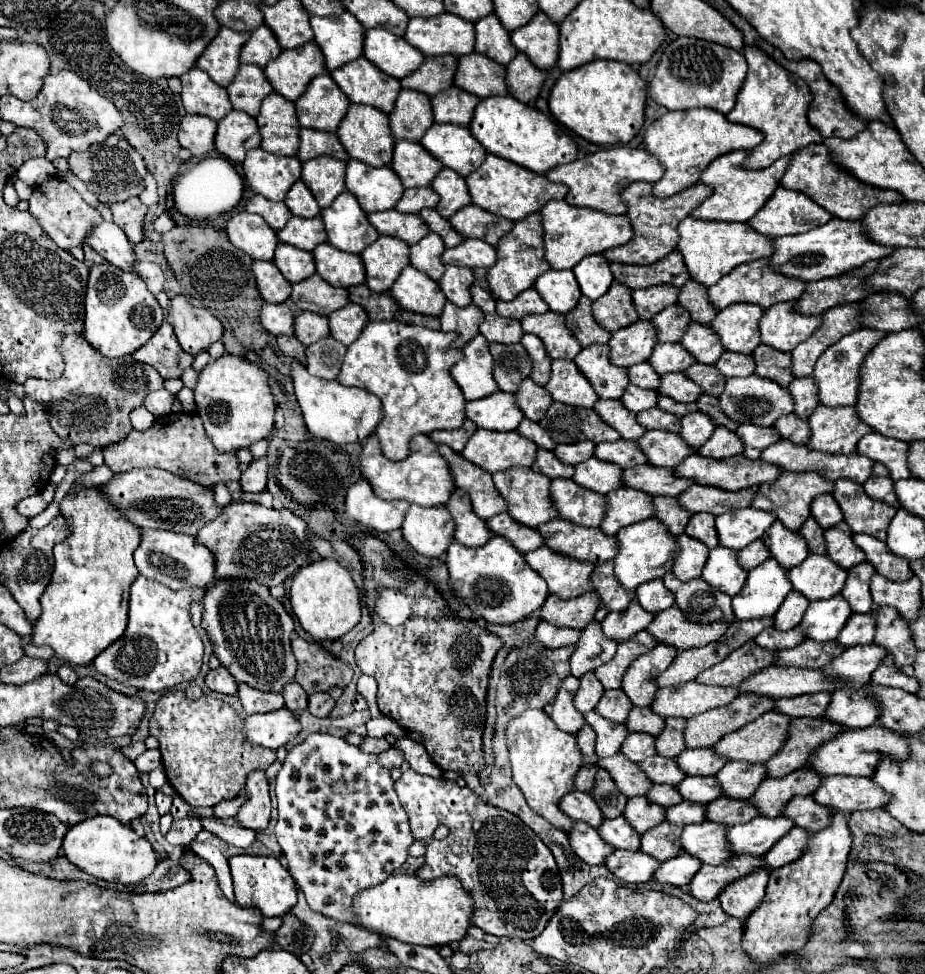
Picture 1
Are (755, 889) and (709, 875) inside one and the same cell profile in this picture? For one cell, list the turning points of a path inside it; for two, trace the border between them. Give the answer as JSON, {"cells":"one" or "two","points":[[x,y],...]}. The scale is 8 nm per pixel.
{"cells":"two","points":[[718,898],[722,889],[730,886],[734,879],[742,878],[742,875],[749,875],[752,871],[764,868]]}

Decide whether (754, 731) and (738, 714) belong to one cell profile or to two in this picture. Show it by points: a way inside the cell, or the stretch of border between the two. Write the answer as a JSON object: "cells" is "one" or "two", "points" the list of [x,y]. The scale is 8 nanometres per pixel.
{"cells":"two","points":[[712,747],[723,736],[736,732],[745,724],[753,722],[759,716],[774,709]]}

